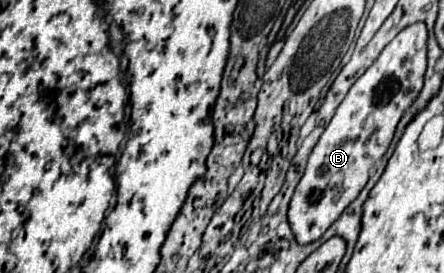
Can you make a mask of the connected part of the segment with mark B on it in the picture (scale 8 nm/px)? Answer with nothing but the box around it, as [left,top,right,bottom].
[289,21,427,245]

